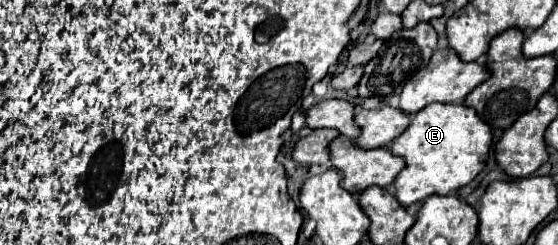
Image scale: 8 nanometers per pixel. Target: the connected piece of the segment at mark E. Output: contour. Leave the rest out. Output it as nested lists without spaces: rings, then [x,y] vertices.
[[[429,104],[425,112],[411,116],[409,128],[391,142],[389,150],[405,160],[405,168],[393,180],[401,206],[423,202],[433,194],[453,194],[469,184],[483,168],[491,146],[491,128],[465,104]]]

